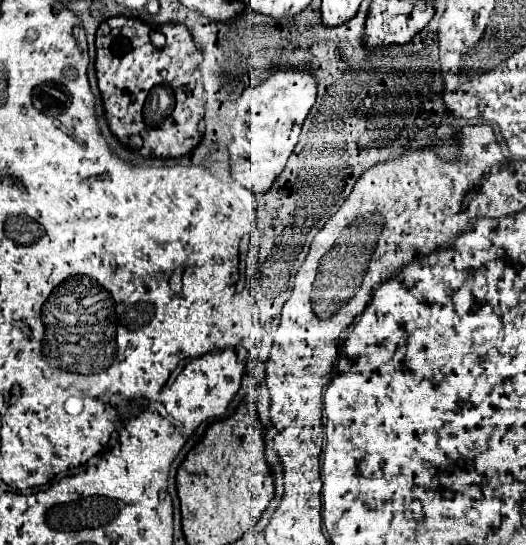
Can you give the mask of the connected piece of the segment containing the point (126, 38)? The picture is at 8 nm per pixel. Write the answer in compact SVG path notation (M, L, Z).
M110 18L100 24L96 32L96 74L98 74L98 88L102 94L102 104L106 112L108 126L112 134L122 142L124 136L140 134L144 140L144 146L140 148L140 154L144 158L180 158L188 152L192 152L198 142L202 140L204 132L204 92L200 82L200 60L202 54L196 48L192 36L188 36L186 28L176 26L164 26L164 36L168 44L164 50L152 46L150 42L150 26L136 20L136 18Z

